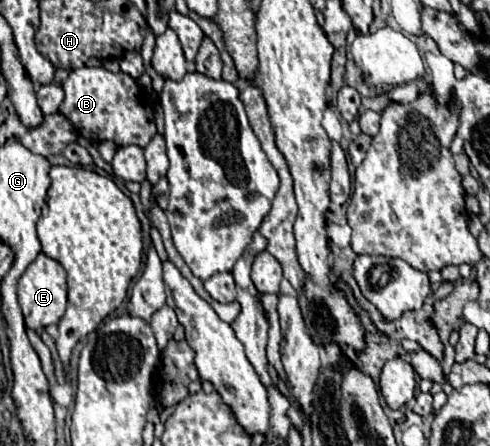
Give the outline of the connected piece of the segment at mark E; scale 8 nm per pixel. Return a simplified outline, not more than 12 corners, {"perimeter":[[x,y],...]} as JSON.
{"perimeter":[[39,253],[19,281],[25,325],[57,325],[65,269]]}

